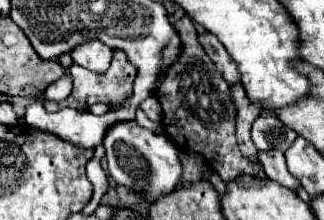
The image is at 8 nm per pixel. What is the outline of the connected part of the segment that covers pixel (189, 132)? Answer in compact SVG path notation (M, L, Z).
M182 16L180 20L174 20L174 28L178 30L178 36L182 40L182 48L154 92L154 96L162 104L164 132L178 144L178 148L204 154L212 170L218 172L224 182L236 180L238 174L258 174L258 166L244 158L238 150L234 134L236 108L230 98L230 86L224 82L222 74L216 70L206 50L200 46L194 22L188 16Z

